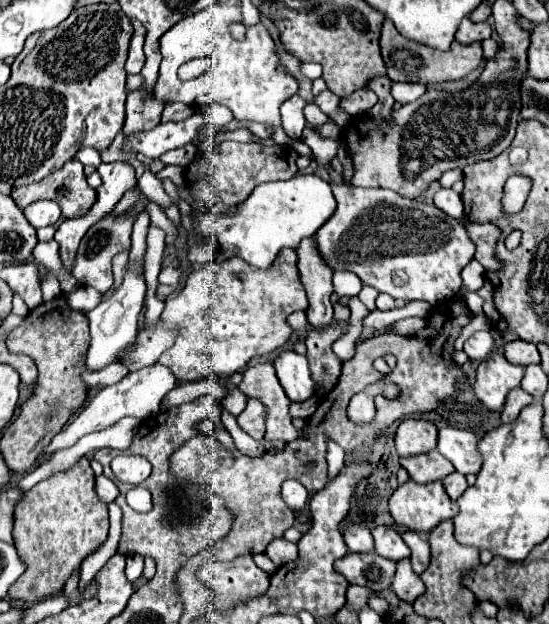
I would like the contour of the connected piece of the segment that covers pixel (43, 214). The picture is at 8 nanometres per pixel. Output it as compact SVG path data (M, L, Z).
M38 200L38 202L32 202L30 206L24 208L24 214L26 214L28 222L34 228L42 228L42 226L56 224L58 218L62 216L60 206L54 200Z

